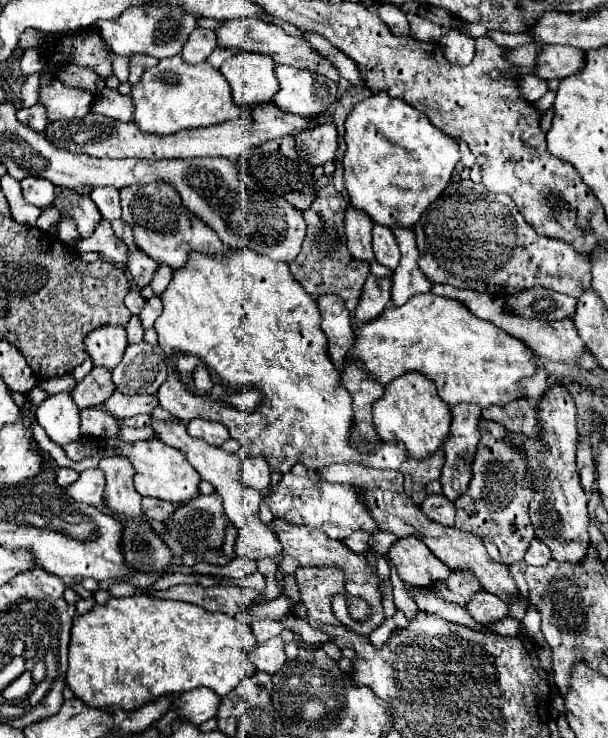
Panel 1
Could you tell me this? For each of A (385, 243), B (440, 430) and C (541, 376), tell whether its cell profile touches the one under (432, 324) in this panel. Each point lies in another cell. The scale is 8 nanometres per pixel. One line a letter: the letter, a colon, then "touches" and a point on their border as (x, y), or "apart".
A: apart
B: touches (427, 378)
C: touches (523, 380)

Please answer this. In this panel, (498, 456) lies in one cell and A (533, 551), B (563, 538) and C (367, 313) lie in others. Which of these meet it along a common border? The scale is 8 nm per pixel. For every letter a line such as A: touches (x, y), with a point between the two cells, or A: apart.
A: touches (527, 547)
B: touches (531, 503)
C: apart

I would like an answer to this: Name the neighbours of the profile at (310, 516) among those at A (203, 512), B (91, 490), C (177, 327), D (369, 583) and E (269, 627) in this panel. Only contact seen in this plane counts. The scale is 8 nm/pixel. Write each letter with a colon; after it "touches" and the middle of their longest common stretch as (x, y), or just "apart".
A: apart
B: apart
C: touches (302, 465)
D: touches (310, 527)
E: apart

